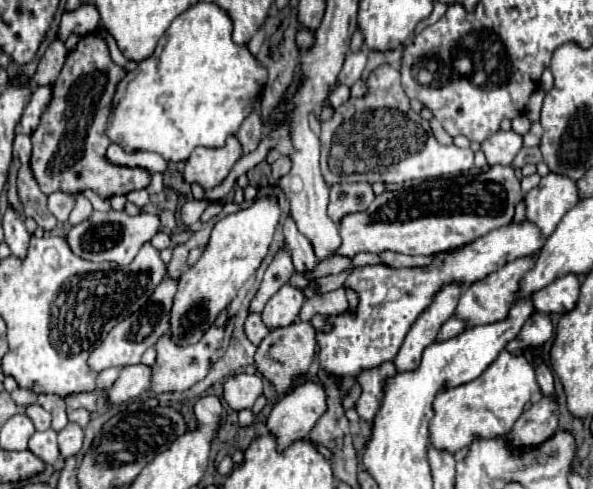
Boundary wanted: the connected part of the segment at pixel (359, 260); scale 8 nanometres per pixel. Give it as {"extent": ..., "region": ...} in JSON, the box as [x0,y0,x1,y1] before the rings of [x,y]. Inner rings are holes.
{"extent":[353,253,381,267],"region":[[[359,253],[353,257],[353,267],[363,267],[363,265],[379,265],[381,257],[377,253]]]}

